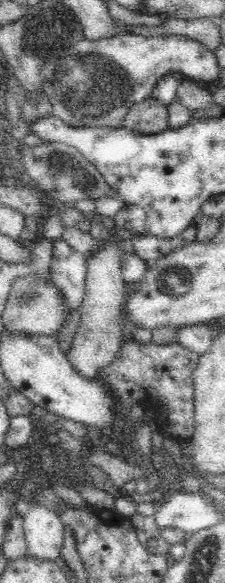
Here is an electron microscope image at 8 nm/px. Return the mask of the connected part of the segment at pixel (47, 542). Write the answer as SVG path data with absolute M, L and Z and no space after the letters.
M30 505L26 508L22 526L27 554L41 560L59 558L64 530L59 515L45 506Z

